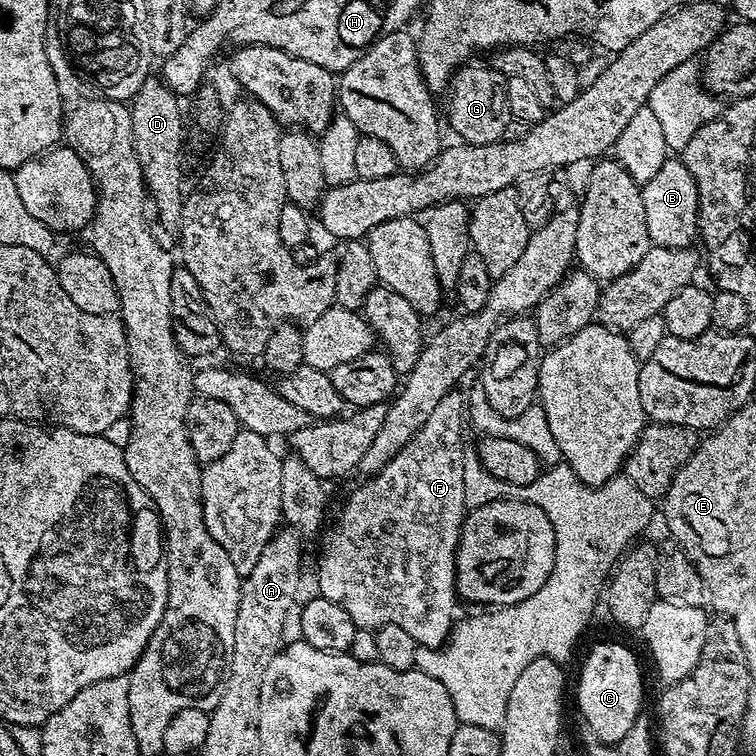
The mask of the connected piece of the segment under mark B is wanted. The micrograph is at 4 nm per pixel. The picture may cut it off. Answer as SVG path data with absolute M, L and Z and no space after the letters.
M668 159L662 170L643 185L642 191L653 245L658 248L693 247L700 236L700 190L683 159Z

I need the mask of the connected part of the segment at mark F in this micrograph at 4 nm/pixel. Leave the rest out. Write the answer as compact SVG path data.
M460 390L448 392L446 398L442 398L442 402L438 402L438 406L434 406L433 413L426 420L426 426L406 446L402 446L402 450L394 458L390 458L390 462L386 462L383 470L368 478L364 487L354 489L352 497L345 502L344 509L340 512L340 521L337 522L336 529L333 530L332 537L328 540L328 549L325 550L324 557L320 560L320 589L318 592L330 602L342 606L342 610L346 610L346 614L350 614L350 618L354 618L357 629L375 630L387 624L402 626L402 630L414 634L414 638L421 646L438 648L447 641L458 623L458 615L456 616L456 604L458 605L456 552L460 549L461 533L464 531L466 509L468 508L463 481L464 459L466 457L466 450L464 450L465 408L465 394L463 396Z

